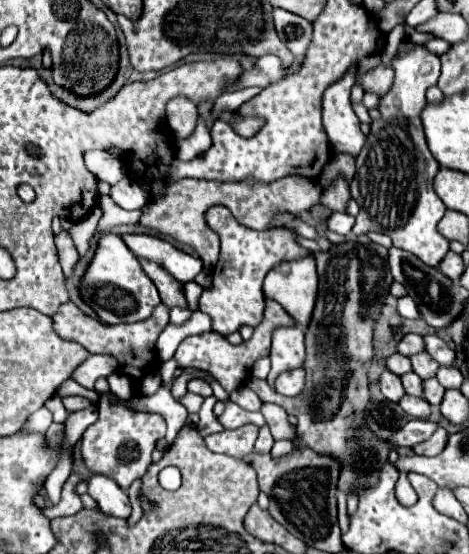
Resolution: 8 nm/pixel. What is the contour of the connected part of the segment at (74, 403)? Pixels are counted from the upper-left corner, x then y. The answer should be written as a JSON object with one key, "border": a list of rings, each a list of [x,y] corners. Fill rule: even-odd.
{"border":[[[72,395],[72,397],[62,397],[62,403],[64,403],[64,407],[66,407],[66,411],[68,411],[68,413],[80,411],[80,409],[84,409],[84,407],[90,407],[90,405],[92,405],[88,399],[78,397],[78,395]]]}

